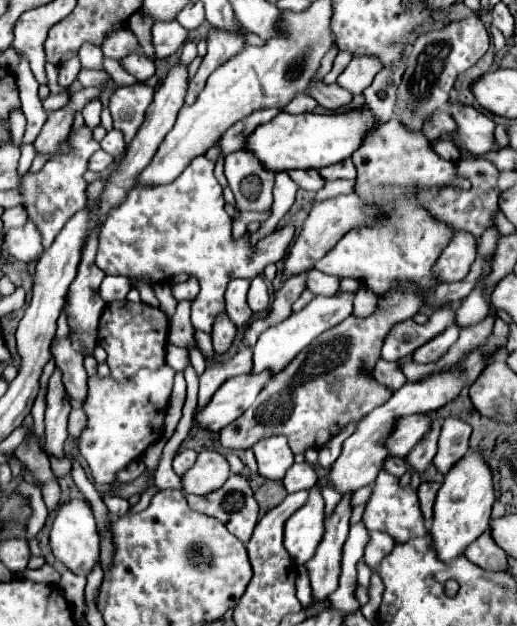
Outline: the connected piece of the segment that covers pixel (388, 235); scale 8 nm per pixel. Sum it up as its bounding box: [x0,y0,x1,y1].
[314,118,470,296]

